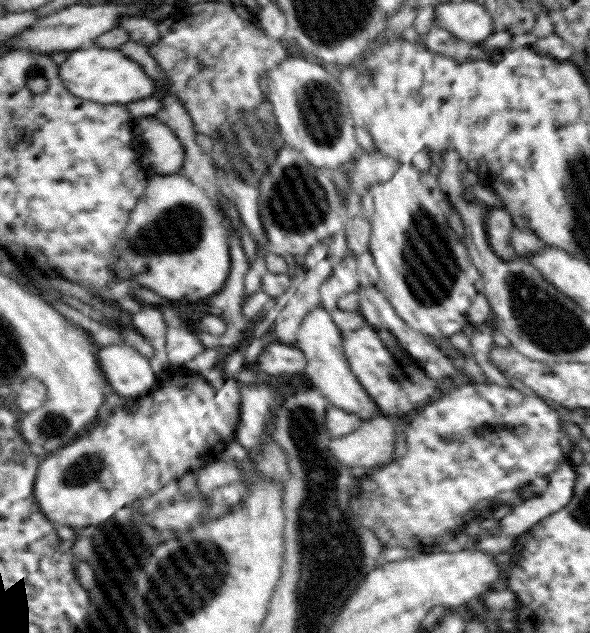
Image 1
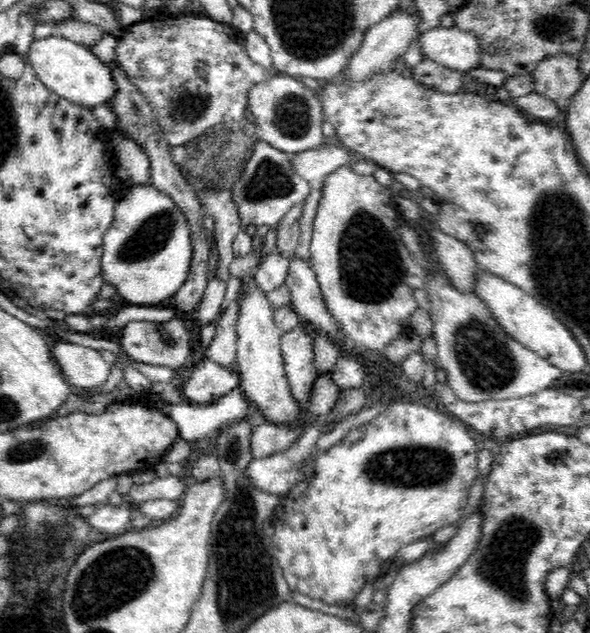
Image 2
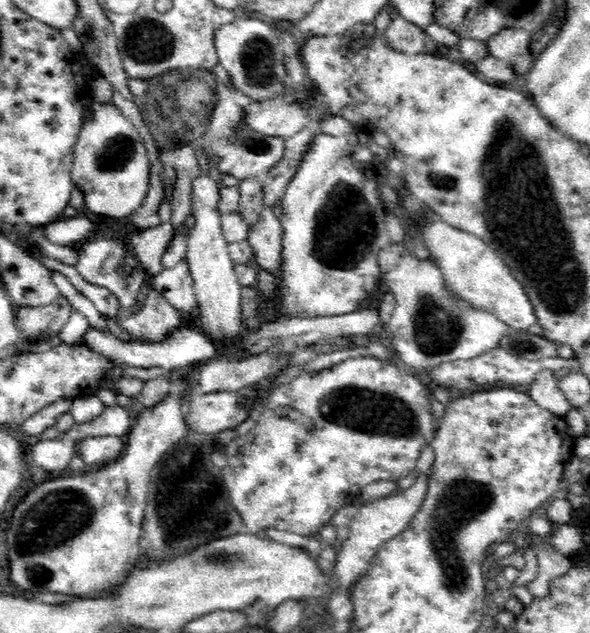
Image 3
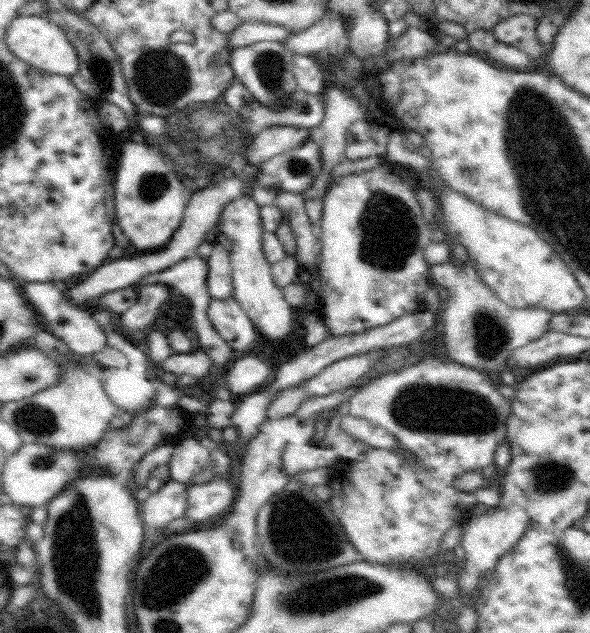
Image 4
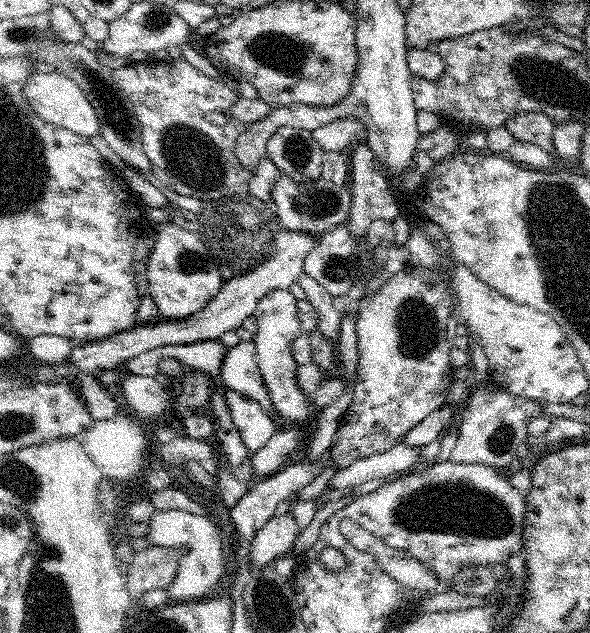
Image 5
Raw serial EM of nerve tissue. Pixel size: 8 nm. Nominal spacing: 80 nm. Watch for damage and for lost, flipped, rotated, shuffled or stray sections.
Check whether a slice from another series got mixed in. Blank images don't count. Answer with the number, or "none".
none

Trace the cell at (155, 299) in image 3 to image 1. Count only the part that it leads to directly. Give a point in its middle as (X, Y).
(279, 358)

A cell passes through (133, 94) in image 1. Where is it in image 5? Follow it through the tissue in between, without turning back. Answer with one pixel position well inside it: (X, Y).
(57, 99)

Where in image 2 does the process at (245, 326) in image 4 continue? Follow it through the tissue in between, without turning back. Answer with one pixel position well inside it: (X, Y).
(223, 347)

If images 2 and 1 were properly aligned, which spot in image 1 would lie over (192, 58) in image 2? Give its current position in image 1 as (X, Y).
(213, 39)

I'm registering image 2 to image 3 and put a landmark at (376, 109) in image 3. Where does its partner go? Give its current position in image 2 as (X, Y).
(402, 150)

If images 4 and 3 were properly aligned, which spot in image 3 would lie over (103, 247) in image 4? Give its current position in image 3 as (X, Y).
(65, 202)

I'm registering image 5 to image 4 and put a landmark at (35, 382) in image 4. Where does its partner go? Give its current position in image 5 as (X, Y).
(15, 427)

